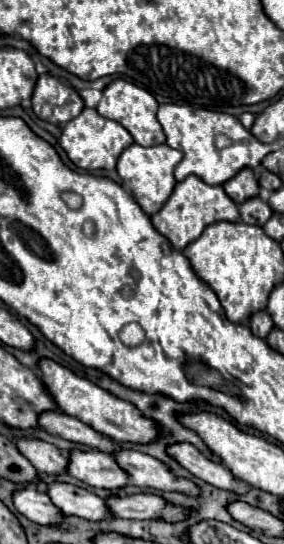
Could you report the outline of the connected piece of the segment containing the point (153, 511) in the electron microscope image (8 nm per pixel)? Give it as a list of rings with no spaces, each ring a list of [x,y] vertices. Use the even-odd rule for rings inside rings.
[[[131,494],[131,496],[109,496],[105,498],[109,514],[117,518],[135,518],[135,520],[153,520],[153,518],[163,518],[167,522],[181,522],[179,510],[167,510],[163,506],[163,498],[155,494]]]

